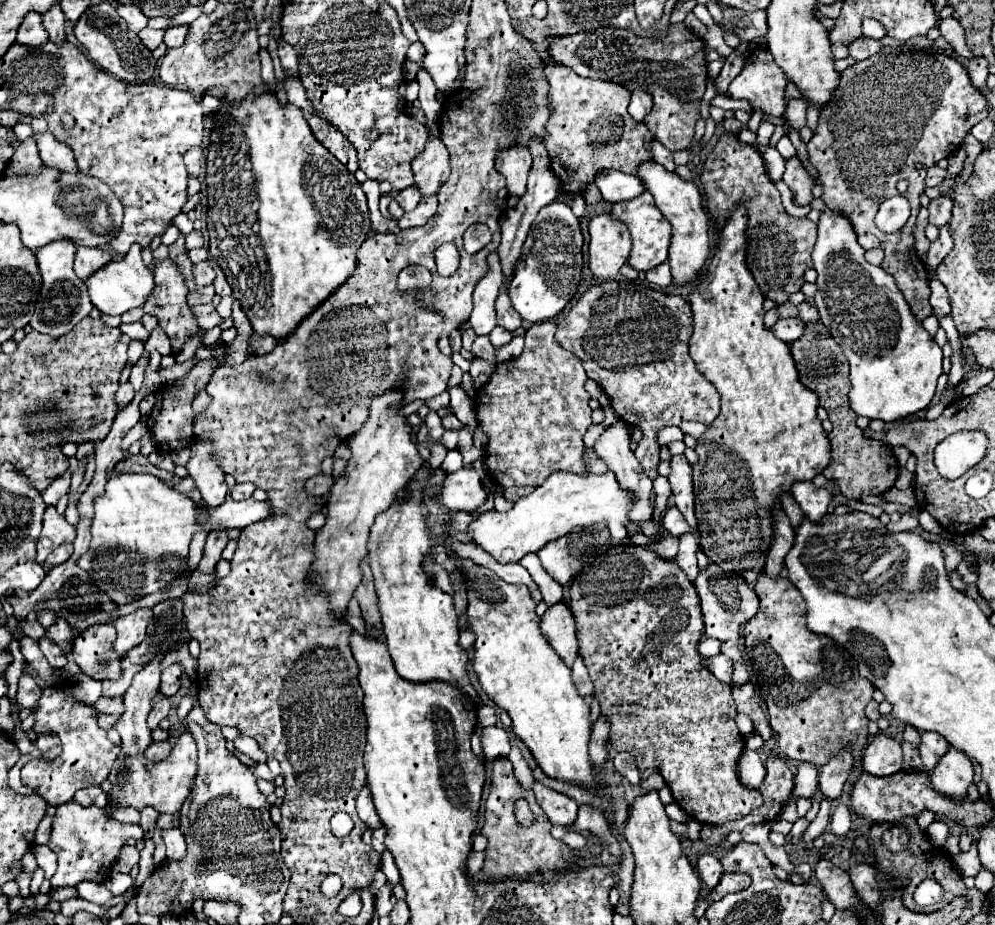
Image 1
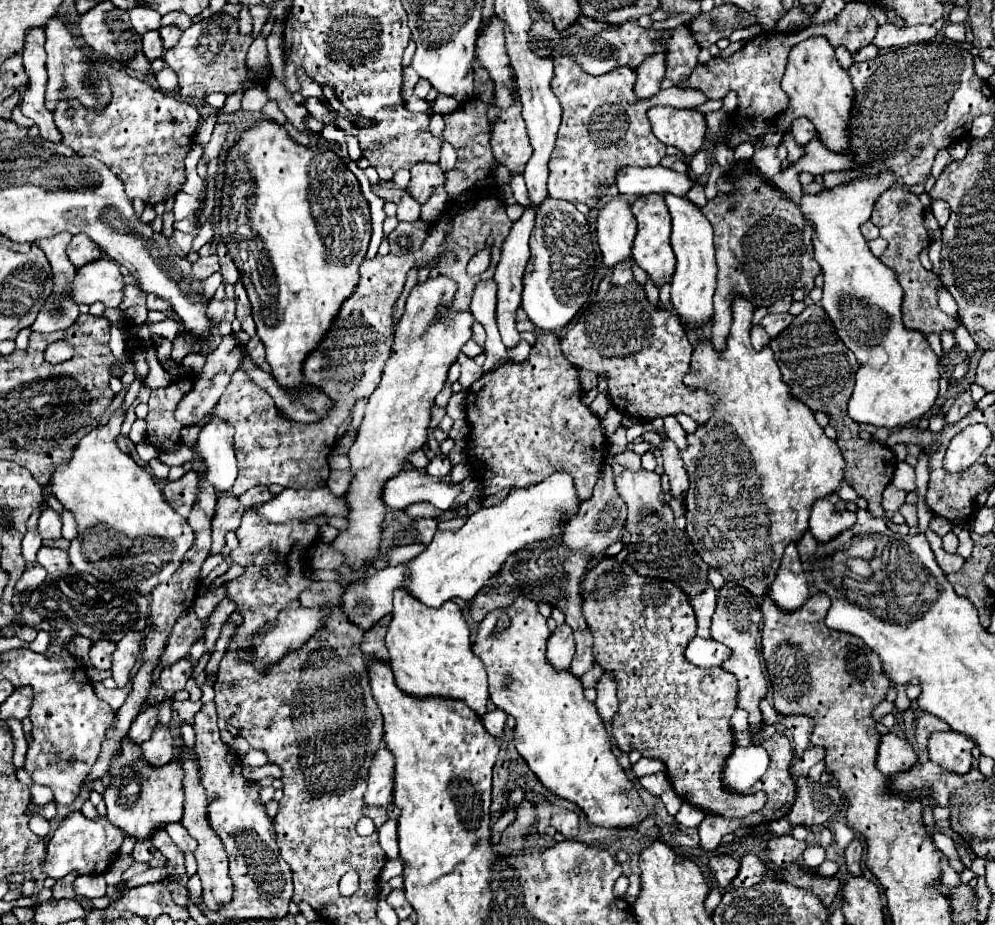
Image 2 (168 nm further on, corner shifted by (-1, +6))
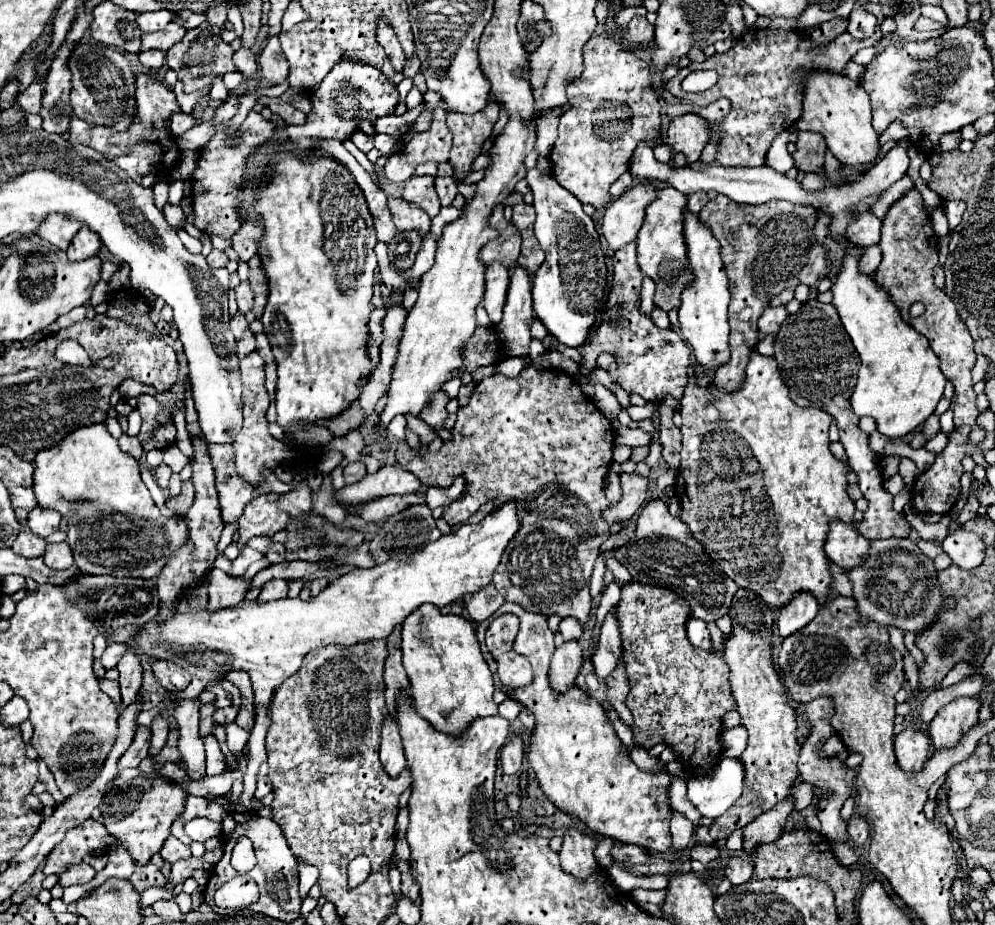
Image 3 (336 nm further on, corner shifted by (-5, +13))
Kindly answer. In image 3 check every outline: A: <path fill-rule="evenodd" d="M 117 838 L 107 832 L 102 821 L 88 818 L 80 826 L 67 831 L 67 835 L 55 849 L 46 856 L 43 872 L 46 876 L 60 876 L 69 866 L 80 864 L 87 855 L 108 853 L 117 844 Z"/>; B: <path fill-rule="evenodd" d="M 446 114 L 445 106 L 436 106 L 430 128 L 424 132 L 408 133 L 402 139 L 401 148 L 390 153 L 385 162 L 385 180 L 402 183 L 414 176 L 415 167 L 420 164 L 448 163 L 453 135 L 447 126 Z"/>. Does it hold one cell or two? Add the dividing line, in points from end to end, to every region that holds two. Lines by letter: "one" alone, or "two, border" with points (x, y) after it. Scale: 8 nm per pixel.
A: one
B: one

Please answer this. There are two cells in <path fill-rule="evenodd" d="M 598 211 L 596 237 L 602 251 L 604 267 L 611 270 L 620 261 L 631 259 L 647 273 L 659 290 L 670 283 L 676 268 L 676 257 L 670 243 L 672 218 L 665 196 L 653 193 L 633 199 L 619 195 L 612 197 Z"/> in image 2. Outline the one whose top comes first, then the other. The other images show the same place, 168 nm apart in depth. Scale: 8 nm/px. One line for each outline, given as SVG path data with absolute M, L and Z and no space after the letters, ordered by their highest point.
M653 193L635 197L631 210L638 224L637 239L633 242L631 261L637 263L661 290L666 283L670 283L676 268L675 252L670 243L672 218L665 203L665 196Z
M630 196L612 197L596 215L596 237L604 267L608 270L620 261L631 259L638 232L637 220L631 210L632 202Z

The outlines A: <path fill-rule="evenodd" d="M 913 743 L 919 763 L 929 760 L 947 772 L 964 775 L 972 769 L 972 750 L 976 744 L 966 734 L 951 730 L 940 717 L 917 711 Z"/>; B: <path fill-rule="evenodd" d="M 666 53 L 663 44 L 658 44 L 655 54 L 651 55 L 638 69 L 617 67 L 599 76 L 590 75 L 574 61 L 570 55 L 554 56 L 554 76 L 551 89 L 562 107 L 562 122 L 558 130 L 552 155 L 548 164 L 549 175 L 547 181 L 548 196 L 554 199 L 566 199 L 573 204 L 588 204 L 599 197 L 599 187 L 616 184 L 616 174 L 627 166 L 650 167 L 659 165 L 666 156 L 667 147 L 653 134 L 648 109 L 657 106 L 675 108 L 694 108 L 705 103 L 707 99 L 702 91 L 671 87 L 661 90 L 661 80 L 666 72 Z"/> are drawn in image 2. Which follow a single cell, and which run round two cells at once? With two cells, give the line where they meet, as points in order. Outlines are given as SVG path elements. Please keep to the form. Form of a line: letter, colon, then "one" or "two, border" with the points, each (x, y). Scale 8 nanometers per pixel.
A: two, border (949, 728), (934, 731), (928, 737), (925, 750), (929, 759)
B: two, border (636, 70), (633, 89), (638, 97), (647, 97), (660, 90)

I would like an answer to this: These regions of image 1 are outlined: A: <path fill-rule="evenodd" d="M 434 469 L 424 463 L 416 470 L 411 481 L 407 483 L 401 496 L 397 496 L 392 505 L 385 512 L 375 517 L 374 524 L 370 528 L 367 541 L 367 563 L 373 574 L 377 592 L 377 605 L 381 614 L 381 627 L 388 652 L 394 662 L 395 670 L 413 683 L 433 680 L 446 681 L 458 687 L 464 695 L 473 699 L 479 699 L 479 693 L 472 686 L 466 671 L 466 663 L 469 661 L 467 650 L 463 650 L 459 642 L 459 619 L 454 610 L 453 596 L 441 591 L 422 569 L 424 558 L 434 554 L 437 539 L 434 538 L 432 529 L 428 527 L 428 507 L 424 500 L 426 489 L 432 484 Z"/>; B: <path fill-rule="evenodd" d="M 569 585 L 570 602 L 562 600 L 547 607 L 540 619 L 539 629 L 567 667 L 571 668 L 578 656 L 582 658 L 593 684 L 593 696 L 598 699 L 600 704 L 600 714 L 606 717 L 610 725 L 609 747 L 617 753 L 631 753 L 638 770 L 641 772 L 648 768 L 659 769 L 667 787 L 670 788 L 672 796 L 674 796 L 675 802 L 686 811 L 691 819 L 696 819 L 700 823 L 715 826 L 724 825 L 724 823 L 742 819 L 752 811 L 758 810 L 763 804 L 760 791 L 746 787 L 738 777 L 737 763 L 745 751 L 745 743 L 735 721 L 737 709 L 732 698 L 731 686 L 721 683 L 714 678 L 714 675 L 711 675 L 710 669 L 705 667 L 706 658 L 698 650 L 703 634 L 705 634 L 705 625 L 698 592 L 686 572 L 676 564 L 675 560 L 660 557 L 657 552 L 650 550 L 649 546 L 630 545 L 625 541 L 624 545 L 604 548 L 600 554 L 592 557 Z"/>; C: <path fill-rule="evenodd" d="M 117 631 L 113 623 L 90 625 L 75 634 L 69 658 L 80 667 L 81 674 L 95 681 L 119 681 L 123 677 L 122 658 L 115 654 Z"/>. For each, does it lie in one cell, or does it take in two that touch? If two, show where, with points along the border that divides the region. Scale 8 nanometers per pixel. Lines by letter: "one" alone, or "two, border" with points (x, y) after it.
A: one
B: two, border (569, 603), (569, 609), (575, 619), (579, 655)
C: one

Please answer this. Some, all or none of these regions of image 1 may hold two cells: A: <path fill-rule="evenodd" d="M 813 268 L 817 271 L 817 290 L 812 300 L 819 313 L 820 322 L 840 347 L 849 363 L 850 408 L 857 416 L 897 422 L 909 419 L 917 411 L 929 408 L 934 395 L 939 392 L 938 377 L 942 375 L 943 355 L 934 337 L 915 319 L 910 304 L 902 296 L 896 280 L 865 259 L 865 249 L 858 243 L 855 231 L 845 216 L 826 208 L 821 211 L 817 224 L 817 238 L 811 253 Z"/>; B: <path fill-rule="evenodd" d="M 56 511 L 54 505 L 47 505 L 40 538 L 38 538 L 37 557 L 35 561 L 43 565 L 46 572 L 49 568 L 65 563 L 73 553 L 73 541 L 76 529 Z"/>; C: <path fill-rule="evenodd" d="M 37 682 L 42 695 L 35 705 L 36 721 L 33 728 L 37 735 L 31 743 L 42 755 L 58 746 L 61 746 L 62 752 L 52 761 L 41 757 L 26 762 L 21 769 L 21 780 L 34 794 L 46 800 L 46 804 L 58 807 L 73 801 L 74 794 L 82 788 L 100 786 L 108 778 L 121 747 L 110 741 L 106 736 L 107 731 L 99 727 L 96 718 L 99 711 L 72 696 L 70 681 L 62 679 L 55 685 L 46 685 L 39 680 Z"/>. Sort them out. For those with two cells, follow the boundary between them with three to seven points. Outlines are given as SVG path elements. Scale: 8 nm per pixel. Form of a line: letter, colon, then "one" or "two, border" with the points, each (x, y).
A: one
B: two, border (72, 542), (65, 541), (56, 546), (45, 557), (44, 566)
C: two, border (37, 734), (52, 730), (58, 736), (58, 741), (61, 745)

